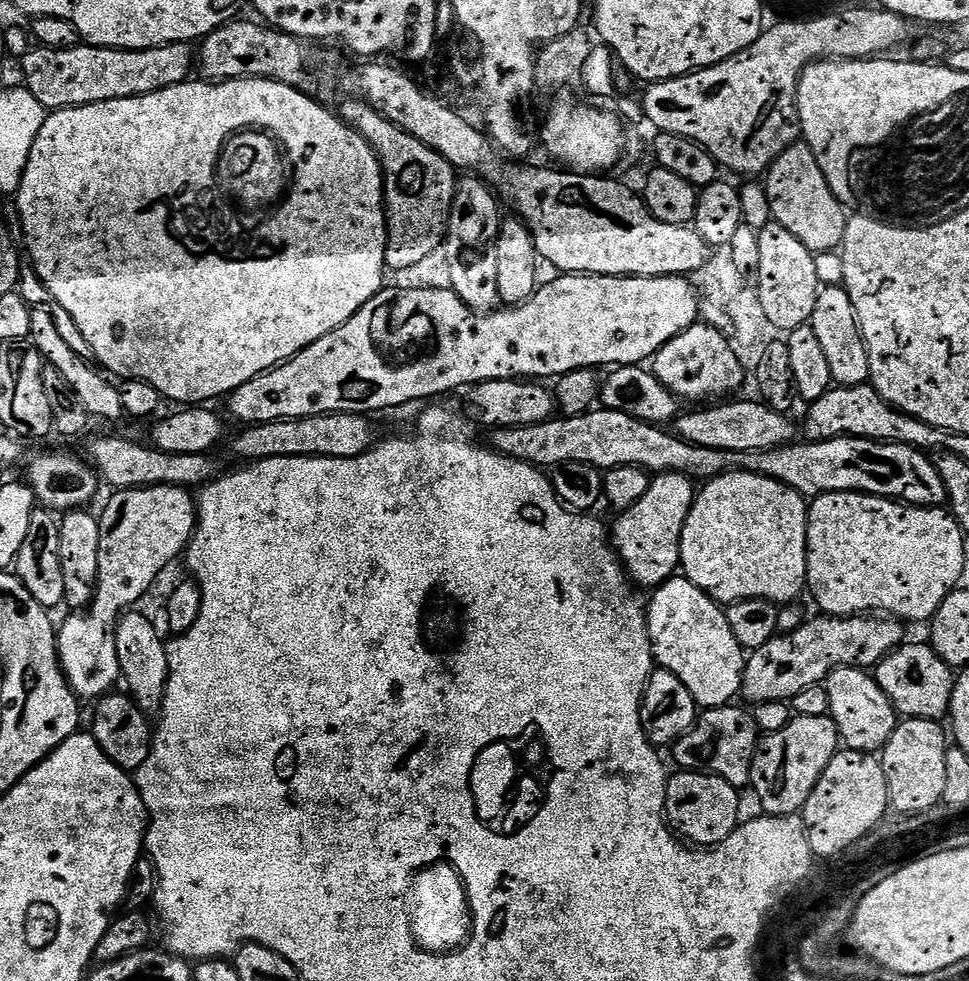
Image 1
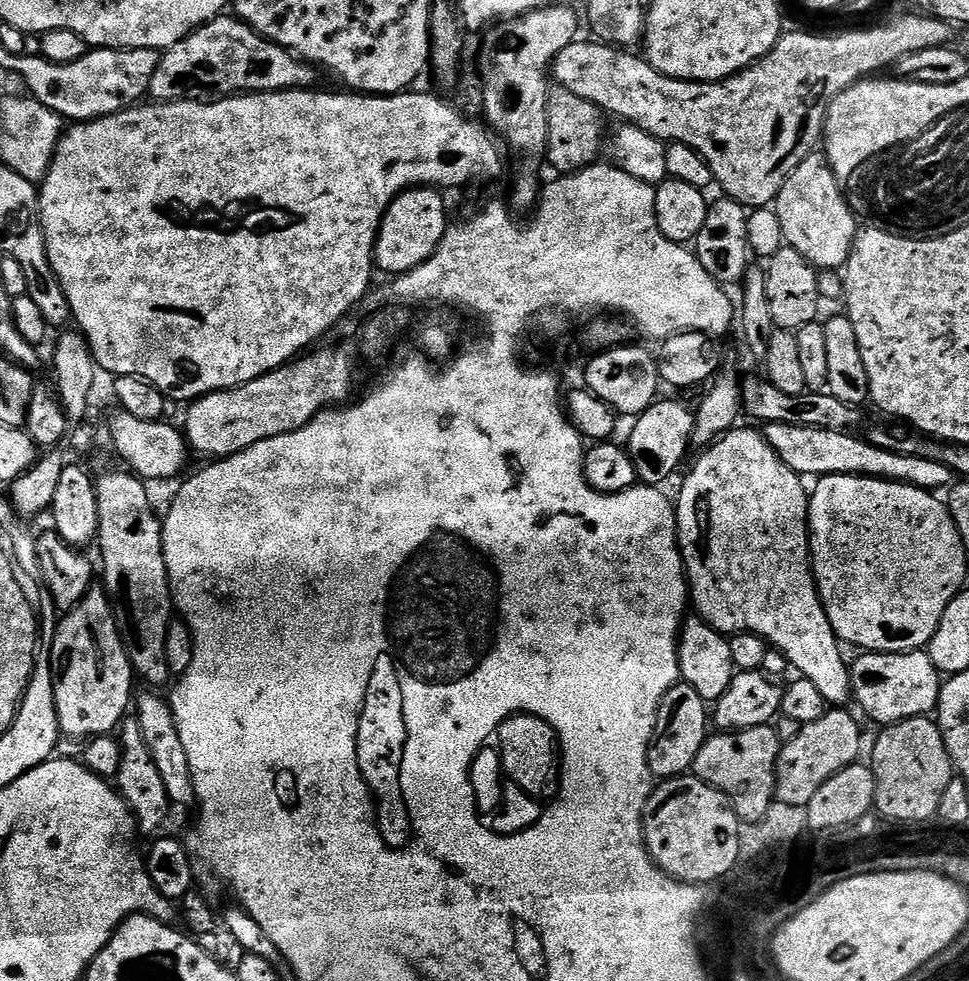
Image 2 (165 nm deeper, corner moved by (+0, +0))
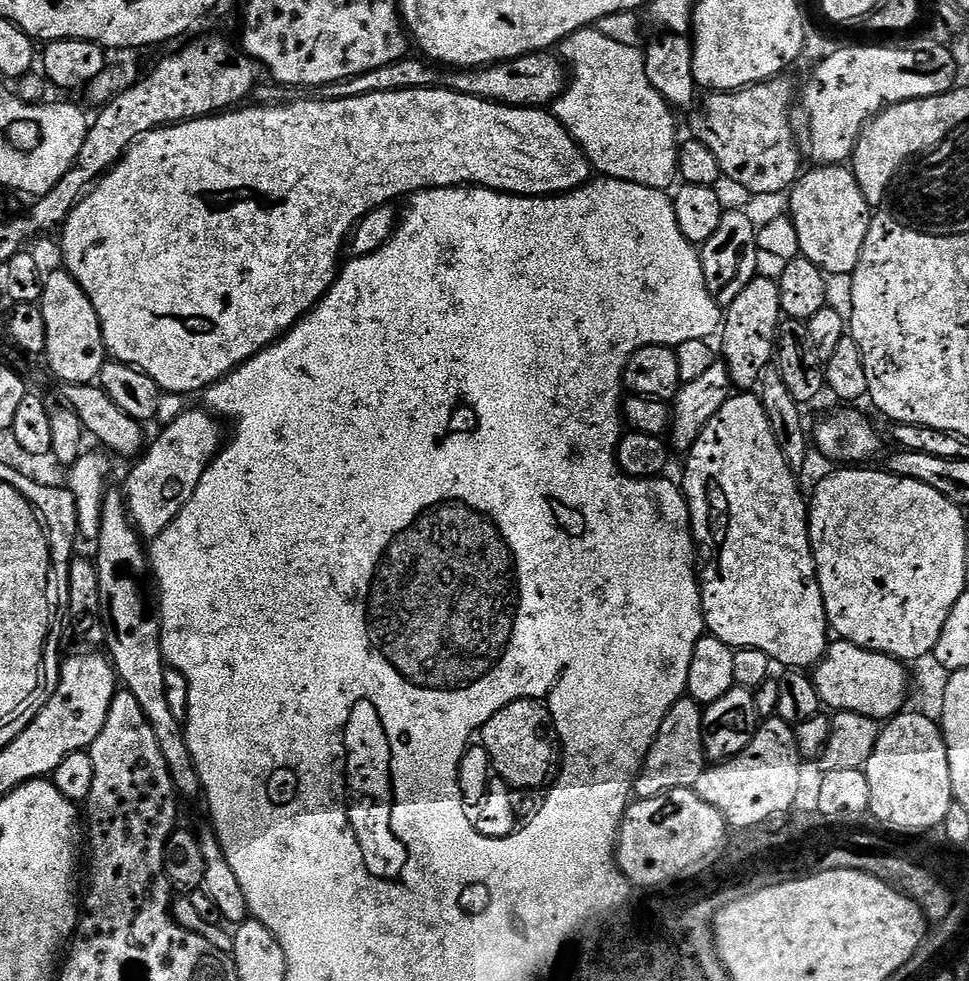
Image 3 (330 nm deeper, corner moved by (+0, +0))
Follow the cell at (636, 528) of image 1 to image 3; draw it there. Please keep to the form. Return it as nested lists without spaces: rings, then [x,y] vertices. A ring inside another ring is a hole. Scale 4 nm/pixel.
[[[764,274],[754,277],[750,286],[746,286],[746,290],[742,290],[742,294],[738,294],[738,298],[734,298],[734,302],[730,302],[730,306],[723,309],[718,333],[718,352],[728,368],[733,389],[752,390],[759,385],[760,377],[777,355],[781,323],[780,285],[773,277],[771,280]]]

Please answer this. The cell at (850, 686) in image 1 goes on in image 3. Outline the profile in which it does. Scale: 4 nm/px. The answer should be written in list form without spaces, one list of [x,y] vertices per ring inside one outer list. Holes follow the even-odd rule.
[[[729,395],[685,460],[682,491],[690,510],[692,539],[698,545],[705,629],[733,650],[762,650],[777,665],[784,664],[780,666],[785,669],[815,669],[829,646],[830,629],[808,537],[810,504],[796,485],[797,473],[786,462],[778,442],[774,442],[774,430],[770,430],[770,418],[762,410],[759,395]]]

